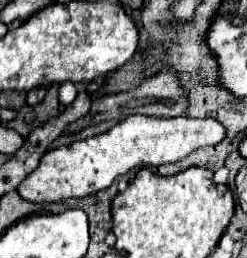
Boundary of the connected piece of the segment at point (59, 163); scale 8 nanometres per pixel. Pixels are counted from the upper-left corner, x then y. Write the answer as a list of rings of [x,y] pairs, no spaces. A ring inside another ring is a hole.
[[[132,115],[102,135],[46,151],[38,167],[22,181],[22,185],[18,185],[18,193],[22,199],[32,203],[64,201],[68,197],[88,197],[110,187],[118,175],[128,173],[140,163],[152,163],[154,167],[174,163],[196,151],[198,147],[220,143],[222,137],[224,127],[212,119],[156,119]]]

